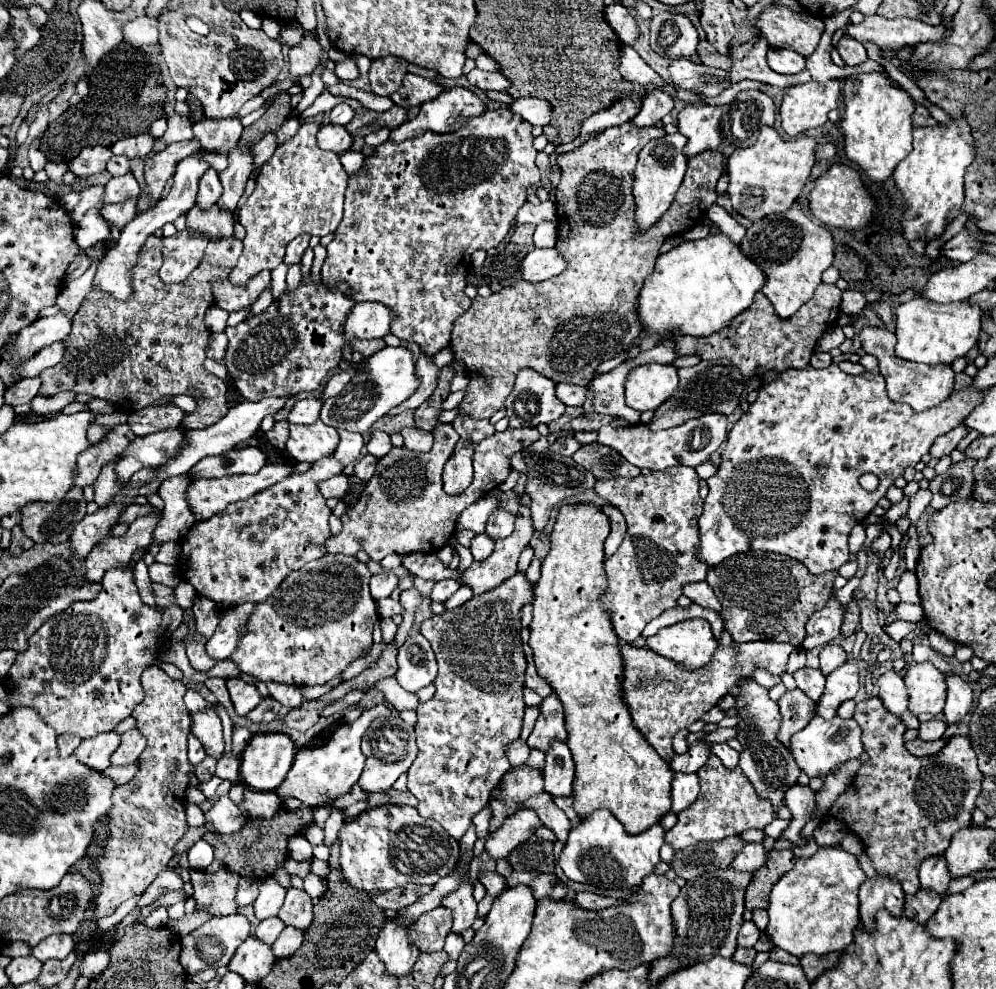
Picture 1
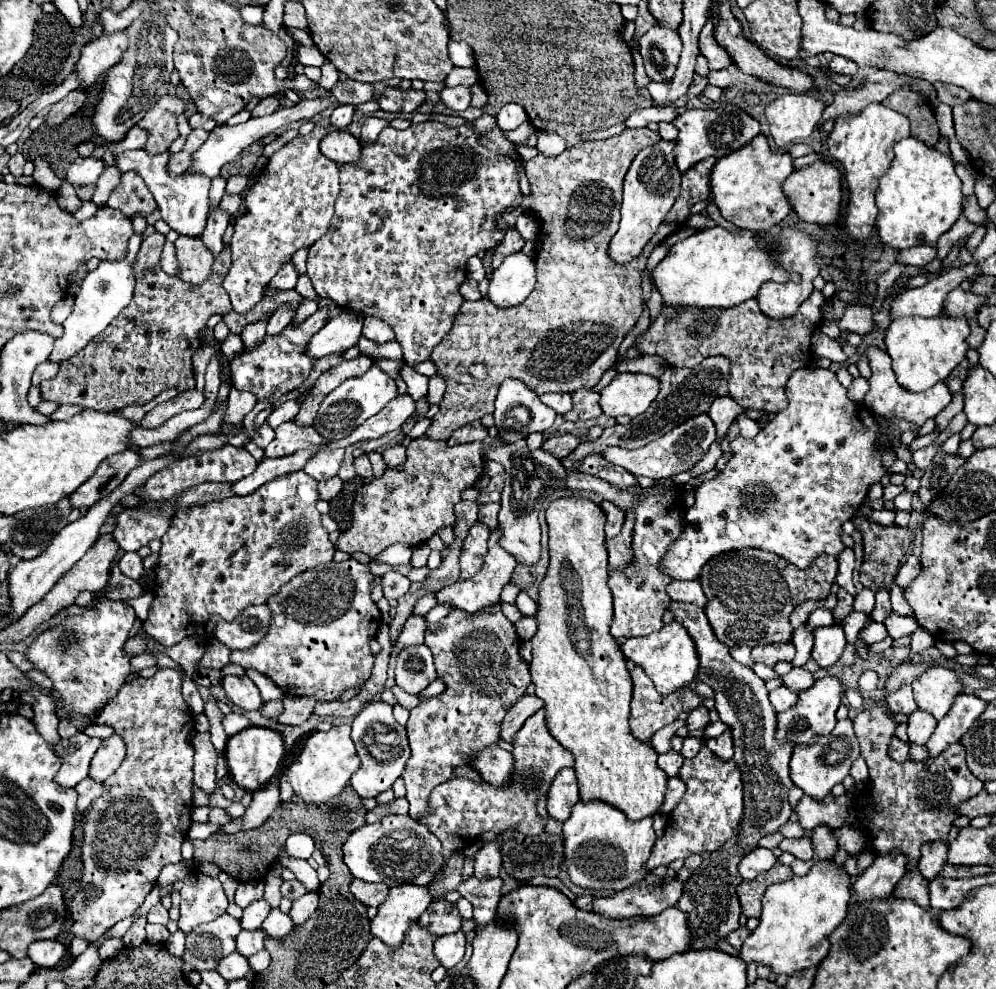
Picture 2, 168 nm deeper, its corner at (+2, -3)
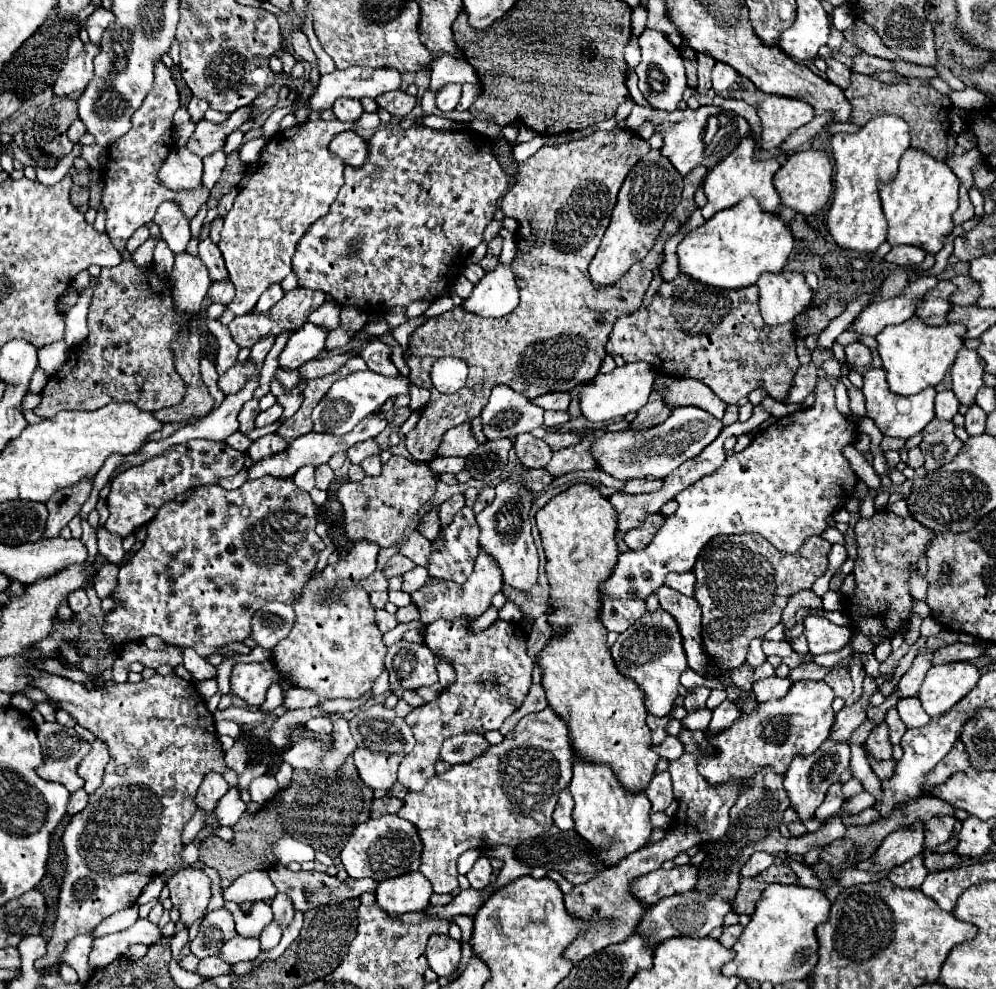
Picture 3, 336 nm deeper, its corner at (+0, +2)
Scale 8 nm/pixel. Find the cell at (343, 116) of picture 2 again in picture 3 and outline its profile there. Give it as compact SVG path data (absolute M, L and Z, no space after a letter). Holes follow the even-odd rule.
M337 99L337 103L333 103L333 113L341 121L355 121L363 113L363 107L359 99Z

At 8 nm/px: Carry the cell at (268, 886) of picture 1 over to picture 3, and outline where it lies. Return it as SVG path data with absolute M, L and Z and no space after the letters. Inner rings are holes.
M255 901L253 907L243 913L237 903L225 903L225 907L233 913L235 917L235 929L241 937L259 937L261 931L271 923L273 919L273 913L271 913L271 907L263 901Z

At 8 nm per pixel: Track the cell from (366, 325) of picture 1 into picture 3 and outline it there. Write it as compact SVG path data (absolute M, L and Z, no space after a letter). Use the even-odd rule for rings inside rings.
M305 323L299 331L295 331L289 339L281 355L277 357L279 369L291 371L301 367L303 363L315 359L319 351L323 351L327 331L321 327L315 327L313 323Z

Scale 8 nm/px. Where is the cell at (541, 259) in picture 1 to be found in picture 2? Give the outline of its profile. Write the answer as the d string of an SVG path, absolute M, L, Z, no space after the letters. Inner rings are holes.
M517 252L507 256L503 264L493 272L487 298L497 306L509 308L521 304L533 292L535 284L535 260L523 252Z

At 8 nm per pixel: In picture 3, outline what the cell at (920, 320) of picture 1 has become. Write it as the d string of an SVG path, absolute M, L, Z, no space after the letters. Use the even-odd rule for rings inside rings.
M913 317L905 323L885 327L881 335L877 335L879 343L879 355L883 361L883 369L887 373L889 389L897 395L909 397L925 387L935 387L943 381L947 369L953 365L953 359L957 357L957 351L963 347L963 325L941 325L941 327L929 327L921 319Z

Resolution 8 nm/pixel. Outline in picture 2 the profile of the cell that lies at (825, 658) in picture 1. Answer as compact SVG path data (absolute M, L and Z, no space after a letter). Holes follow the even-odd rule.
M839 624L817 628L815 630L815 646L813 646L811 656L821 668L829 668L841 658L845 644L847 644L847 640L845 640L843 628Z

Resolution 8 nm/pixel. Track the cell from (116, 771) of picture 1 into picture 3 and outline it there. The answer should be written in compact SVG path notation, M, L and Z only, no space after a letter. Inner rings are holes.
M83 789L75 791L75 793L71 795L71 799L69 799L67 815L75 815L75 813L79 813L79 811L87 805L87 799L89 799L89 795L85 795L85 791L83 791Z

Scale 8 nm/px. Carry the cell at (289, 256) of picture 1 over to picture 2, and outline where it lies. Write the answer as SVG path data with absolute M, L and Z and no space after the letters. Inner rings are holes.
M287 260L287 264L283 264L283 268L273 276L273 280L269 282L269 292L275 292L275 290L291 290L295 288L297 284L297 270L295 270L295 264L293 260Z

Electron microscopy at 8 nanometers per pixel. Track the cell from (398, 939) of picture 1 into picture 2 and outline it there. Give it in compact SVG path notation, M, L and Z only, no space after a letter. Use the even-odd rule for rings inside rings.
M401 884L389 890L389 898L379 906L377 916L371 920L371 934L383 940L389 948L403 944L411 924L431 904L431 896L425 886Z

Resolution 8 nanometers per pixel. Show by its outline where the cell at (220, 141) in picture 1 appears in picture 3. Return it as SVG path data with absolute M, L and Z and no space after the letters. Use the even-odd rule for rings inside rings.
M191 97L189 105L187 105L187 111L191 113L191 121L201 121L203 119L203 113L209 109L209 103L205 103L205 99L197 99L197 97Z

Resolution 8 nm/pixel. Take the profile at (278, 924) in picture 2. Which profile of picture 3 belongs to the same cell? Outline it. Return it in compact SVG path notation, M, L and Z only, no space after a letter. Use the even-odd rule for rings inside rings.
M277 923L267 925L265 931L263 931L261 937L259 937L261 951L269 951L269 949L273 949L279 941L281 941L281 929L279 929L279 925L277 925Z

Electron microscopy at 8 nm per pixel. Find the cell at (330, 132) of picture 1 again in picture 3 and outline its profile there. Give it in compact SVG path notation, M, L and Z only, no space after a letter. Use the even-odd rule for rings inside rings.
M345 131L345 133L339 133L329 149L343 159L345 165L351 165L351 167L361 167L367 159L367 143L365 139L361 139L355 131Z

